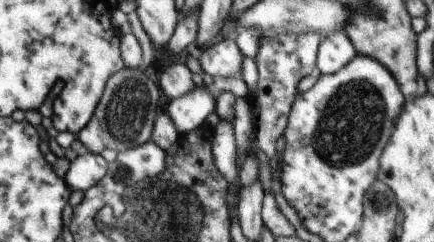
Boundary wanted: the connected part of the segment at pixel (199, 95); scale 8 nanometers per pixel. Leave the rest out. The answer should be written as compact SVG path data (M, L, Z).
M206 85L195 87L193 91L171 100L165 113L175 124L179 135L188 134L206 122L216 109L216 100Z

